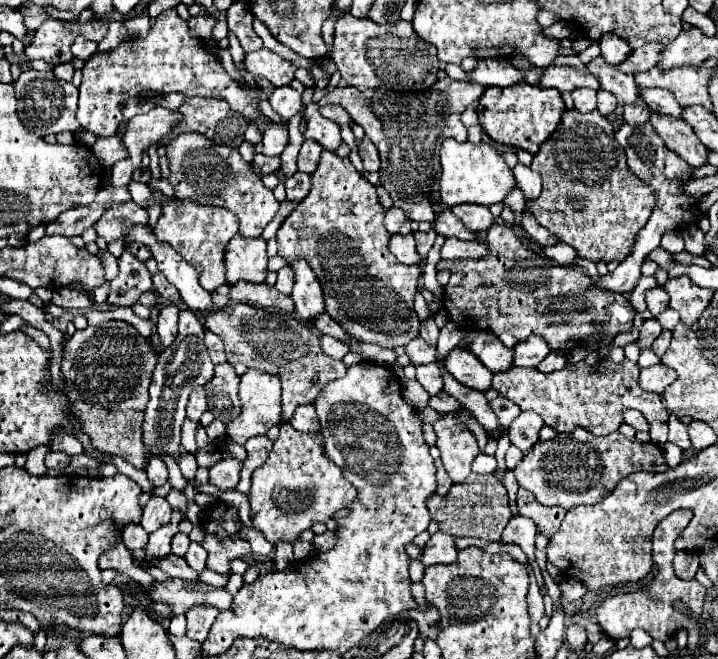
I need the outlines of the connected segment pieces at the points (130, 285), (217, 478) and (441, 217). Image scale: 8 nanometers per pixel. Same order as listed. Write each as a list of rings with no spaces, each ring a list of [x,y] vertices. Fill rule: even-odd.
[[[124,251],[122,257],[118,259],[118,267],[120,267],[120,273],[110,283],[112,287],[110,287],[108,301],[122,305],[122,307],[130,307],[138,301],[138,297],[144,291],[152,289],[152,279],[150,279],[152,275],[144,267],[144,263],[138,261],[128,251]]]
[[[222,459],[214,467],[210,467],[210,485],[216,485],[220,491],[232,491],[238,485],[240,475],[240,461],[234,459]]]
[[[440,209],[436,213],[436,219],[432,223],[434,231],[444,235],[444,237],[458,237],[458,239],[478,239],[478,235],[474,235],[472,231],[466,231],[466,227],[462,227],[462,221],[456,219],[452,215],[450,209]]]

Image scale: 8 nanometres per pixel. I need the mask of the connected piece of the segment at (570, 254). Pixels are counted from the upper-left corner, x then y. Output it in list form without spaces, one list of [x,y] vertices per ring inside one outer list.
[[[556,243],[556,245],[550,245],[550,247],[544,247],[544,253],[560,265],[570,265],[578,259],[576,249],[570,247],[568,243]]]

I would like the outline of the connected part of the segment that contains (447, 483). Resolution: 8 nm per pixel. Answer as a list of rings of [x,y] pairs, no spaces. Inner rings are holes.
[[[438,459],[436,461],[436,479],[438,479],[438,489],[436,489],[436,493],[438,495],[446,495],[448,493],[448,489],[452,487],[452,479],[448,477],[448,473],[446,473],[446,469],[444,469],[444,465],[442,465],[442,461]]]

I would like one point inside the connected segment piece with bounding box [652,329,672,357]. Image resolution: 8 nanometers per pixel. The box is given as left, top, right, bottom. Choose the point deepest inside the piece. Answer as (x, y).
(661, 344)

